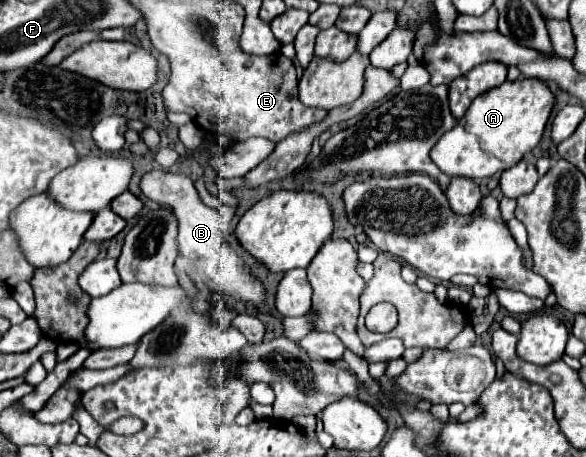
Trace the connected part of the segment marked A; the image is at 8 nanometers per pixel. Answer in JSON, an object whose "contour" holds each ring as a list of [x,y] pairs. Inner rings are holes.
{"contour":[[[520,78],[516,82],[504,82],[502,86],[474,98],[458,124],[430,150],[430,158],[448,176],[472,180],[490,178],[508,170],[522,160],[526,152],[538,146],[552,106],[554,94],[542,80]]]}

